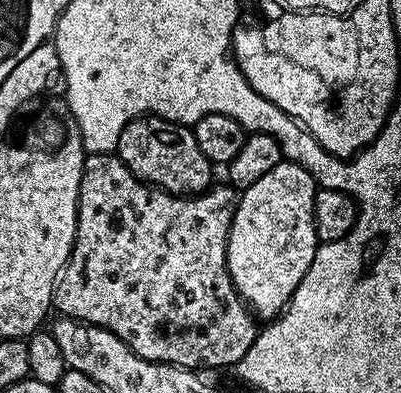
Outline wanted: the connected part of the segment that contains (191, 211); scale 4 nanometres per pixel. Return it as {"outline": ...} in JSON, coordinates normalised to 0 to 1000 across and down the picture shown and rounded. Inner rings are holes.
{"outline":[[[224,389],[212,402],[212,422],[207,425],[207,455],[197,476],[197,506],[192,509],[192,595],[182,611],[182,634],[172,641],[172,664],[162,672],[162,682],[152,690],[152,702],[142,707],[142,725],[132,735],[132,776],[145,799],[160,802],[165,809],[182,809],[192,819],[209,819],[217,827],[239,827],[247,835],[264,837],[267,845],[284,847],[307,873],[317,873],[317,883],[327,883],[327,893],[337,893],[337,903],[347,903],[369,919],[389,919],[397,929],[441,929],[451,939],[479,939],[484,944],[511,944],[501,939],[561,939],[591,931],[606,913],[606,903],[616,903],[616,893],[626,893],[626,883],[636,873],[646,845],[643,819],[636,814],[633,799],[618,776],[601,763],[601,753],[591,746],[591,733],[581,728],[581,712],[571,697],[566,679],[566,608],[571,606],[571,580],[581,565],[581,550],[591,534],[594,494],[579,471],[569,466],[534,468],[529,476],[499,494],[496,506],[474,506],[466,501],[446,501],[436,491],[411,491],[404,481],[389,481],[384,471],[367,471],[359,461],[349,461],[312,417],[302,412],[302,402],[282,389]]]}

